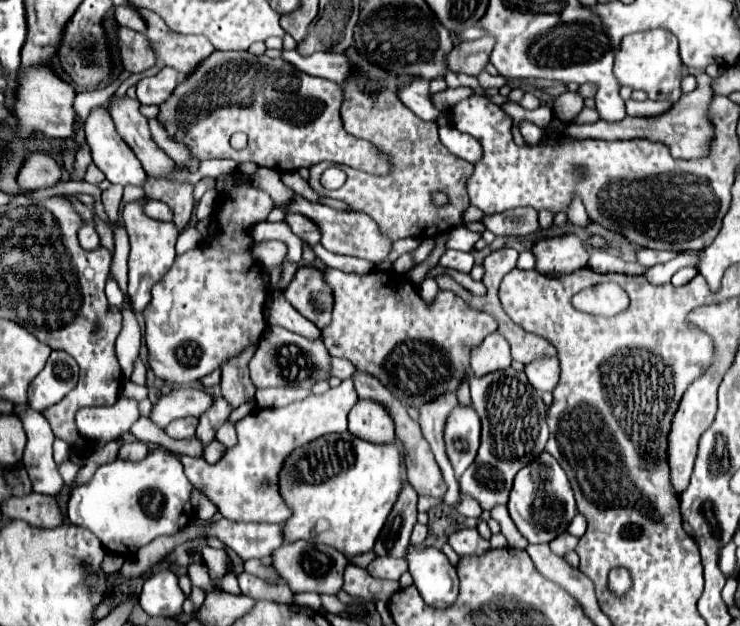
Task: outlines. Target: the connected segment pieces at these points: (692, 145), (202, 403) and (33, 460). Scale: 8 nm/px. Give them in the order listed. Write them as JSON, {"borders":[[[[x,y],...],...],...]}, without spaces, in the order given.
{"borders":[[[[701,73],[697,77],[697,87],[691,93],[685,93],[677,103],[673,103],[673,107],[661,115],[655,117],[625,117],[621,121],[597,121],[597,123],[585,123],[585,125],[567,125],[567,129],[563,131],[565,135],[573,137],[573,139],[635,139],[635,137],[645,137],[651,141],[661,141],[665,145],[669,145],[671,153],[679,159],[697,159],[701,155],[707,155],[709,151],[709,139],[713,135],[713,125],[711,121],[705,117],[707,115],[707,107],[711,103],[713,97],[713,79],[705,73]]],[[[173,389],[169,395],[163,395],[149,415],[149,419],[157,427],[167,427],[171,421],[181,417],[199,417],[209,405],[213,397],[199,389]]],[[[35,409],[23,411],[21,421],[23,421],[25,435],[27,435],[23,465],[33,483],[33,491],[37,491],[37,493],[53,491],[53,495],[57,495],[65,483],[63,483],[61,475],[57,473],[57,467],[53,461],[51,445],[55,441],[55,435],[53,435],[47,419]]]]}

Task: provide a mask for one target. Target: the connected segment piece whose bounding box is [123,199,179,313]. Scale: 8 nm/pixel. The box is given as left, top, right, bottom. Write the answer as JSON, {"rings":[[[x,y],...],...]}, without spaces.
{"rings":[[[143,199],[133,201],[133,203],[123,207],[123,221],[125,221],[125,229],[129,233],[129,241],[131,241],[131,253],[129,253],[129,297],[131,297],[133,311],[135,313],[143,313],[145,307],[149,305],[149,301],[151,301],[153,285],[165,275],[165,271],[169,271],[169,267],[175,261],[175,241],[177,241],[179,231],[175,229],[173,223],[149,219],[143,213]]]}

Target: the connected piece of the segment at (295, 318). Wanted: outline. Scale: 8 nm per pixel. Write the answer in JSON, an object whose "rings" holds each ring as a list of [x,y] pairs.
{"rings":[[[281,293],[269,295],[265,313],[267,313],[267,323],[269,325],[281,325],[281,327],[285,327],[289,331],[295,331],[295,333],[299,333],[307,339],[317,339],[319,333],[321,333],[309,319],[305,319],[293,307],[289,307],[289,303],[283,299]]]}

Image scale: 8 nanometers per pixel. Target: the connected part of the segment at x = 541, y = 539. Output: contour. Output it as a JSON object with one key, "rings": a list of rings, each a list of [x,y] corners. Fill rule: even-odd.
{"rings":[[[543,451],[515,475],[507,507],[513,523],[519,527],[519,533],[529,543],[551,543],[557,535],[567,531],[571,519],[577,515],[569,479],[557,459],[553,459],[547,451]]]}

